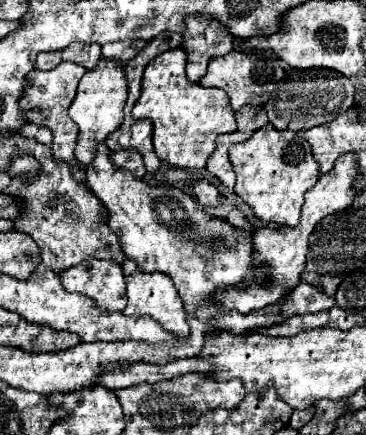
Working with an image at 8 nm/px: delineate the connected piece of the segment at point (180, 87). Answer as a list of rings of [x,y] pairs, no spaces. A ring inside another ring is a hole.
[[[172,49],[160,53],[148,63],[142,77],[140,99],[134,103],[134,119],[150,119],[154,125],[154,151],[160,161],[186,167],[202,169],[216,147],[216,137],[220,133],[236,131],[234,111],[230,107],[228,95],[216,87],[204,87],[200,83],[190,83],[186,79],[186,57],[184,49]]]

